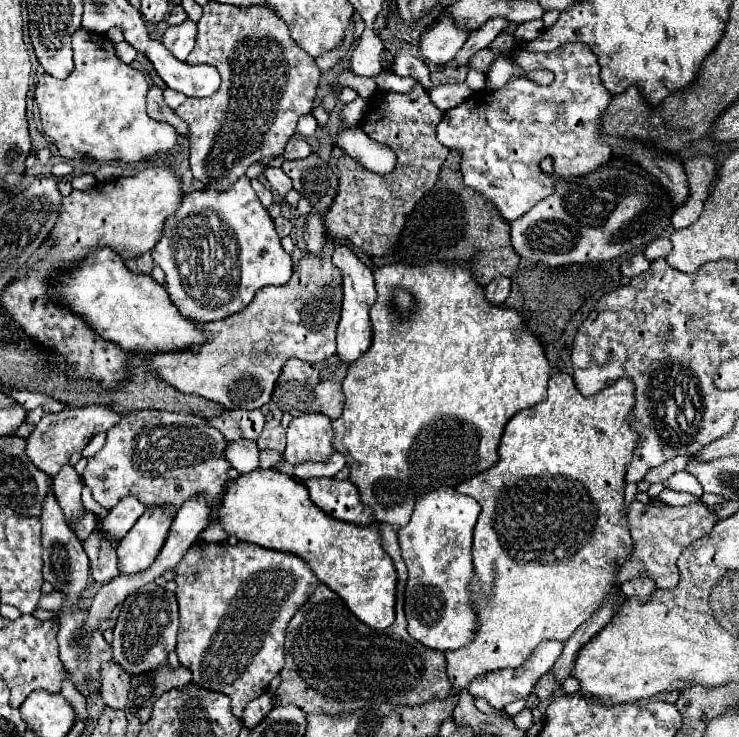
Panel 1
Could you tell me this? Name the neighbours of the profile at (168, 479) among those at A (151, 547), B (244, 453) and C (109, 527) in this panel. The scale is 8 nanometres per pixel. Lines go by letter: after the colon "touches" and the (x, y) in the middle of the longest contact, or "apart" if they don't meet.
A: touches (162, 505)
B: touches (226, 456)
C: touches (135, 500)

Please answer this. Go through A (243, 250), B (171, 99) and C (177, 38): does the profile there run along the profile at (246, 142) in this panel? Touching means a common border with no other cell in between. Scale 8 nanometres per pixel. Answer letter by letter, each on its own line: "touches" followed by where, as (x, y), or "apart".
A: touches (226, 188)
B: touches (181, 103)
C: touches (195, 41)

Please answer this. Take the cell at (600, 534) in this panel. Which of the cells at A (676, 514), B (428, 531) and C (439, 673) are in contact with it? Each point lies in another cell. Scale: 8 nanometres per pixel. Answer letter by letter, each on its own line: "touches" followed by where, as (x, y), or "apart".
A: touches (631, 551)
B: touches (473, 568)
C: touches (447, 673)

